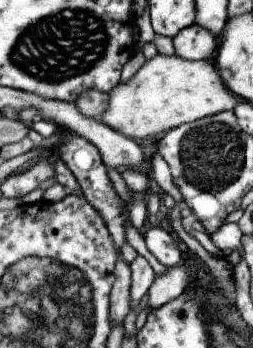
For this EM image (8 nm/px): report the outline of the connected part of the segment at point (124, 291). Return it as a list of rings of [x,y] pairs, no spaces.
[[[119,249],[115,265],[115,282],[110,292],[110,325],[121,326],[125,316],[132,310],[130,288],[132,285],[132,272],[130,266],[123,261]]]

